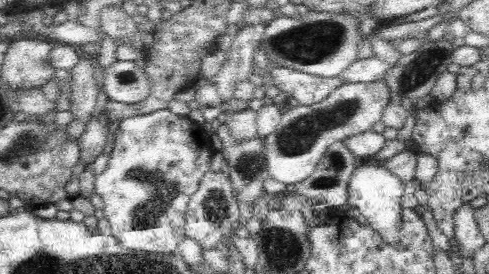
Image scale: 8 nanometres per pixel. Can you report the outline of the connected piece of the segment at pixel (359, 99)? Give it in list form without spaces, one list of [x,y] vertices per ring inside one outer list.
[[[383,78],[368,83],[344,82],[325,100],[309,106],[299,105],[283,113],[277,129],[263,143],[268,176],[286,185],[305,180],[329,145],[341,144],[345,138],[372,130],[373,125],[382,120],[383,110],[391,102],[391,93]]]

